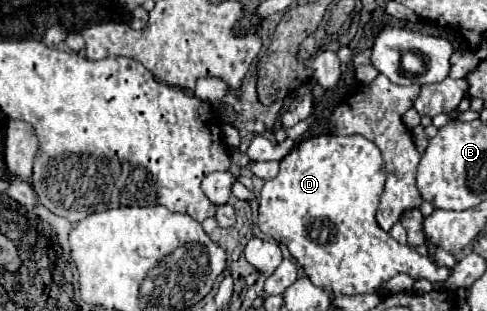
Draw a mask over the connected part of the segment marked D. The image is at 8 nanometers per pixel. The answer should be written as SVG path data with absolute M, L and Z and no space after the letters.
M319 135L297 143L291 153L281 161L279 175L265 183L259 197L259 229L283 243L297 259L297 265L309 275L311 283L325 289L331 295L339 293L373 293L399 273L407 273L413 279L427 279L431 283L445 281L451 269L435 267L427 255L419 255L413 247L399 245L389 233L385 233L377 221L375 211L385 185L385 165L375 143L361 135Z

